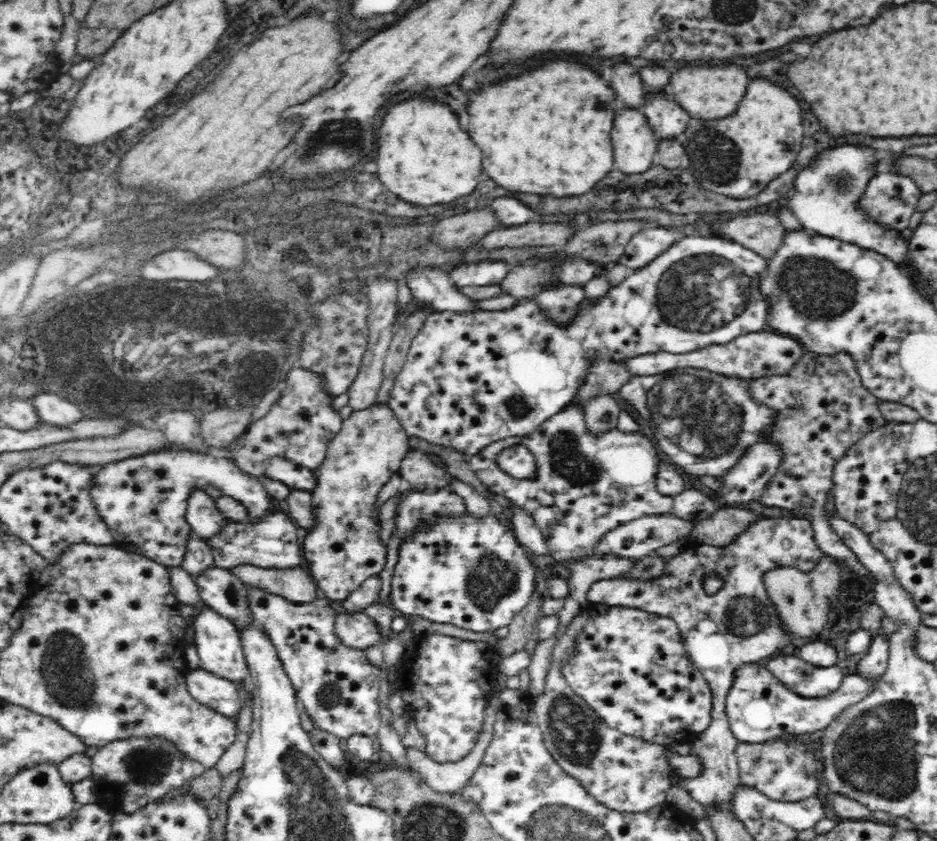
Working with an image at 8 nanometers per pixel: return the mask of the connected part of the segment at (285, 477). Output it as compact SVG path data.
M272 458L266 466L266 476L286 483L293 490L314 493L318 486L318 477L313 469L292 464L285 458Z

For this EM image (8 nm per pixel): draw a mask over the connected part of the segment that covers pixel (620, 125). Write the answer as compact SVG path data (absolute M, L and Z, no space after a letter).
M618 110L612 142L614 142L614 164L622 174L645 174L653 165L658 140L652 135L645 116L638 110Z

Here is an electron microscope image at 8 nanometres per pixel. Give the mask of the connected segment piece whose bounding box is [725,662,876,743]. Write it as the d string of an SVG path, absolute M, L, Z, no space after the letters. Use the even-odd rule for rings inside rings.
M745 662L733 672L732 684L725 698L725 713L733 735L747 743L768 742L787 732L813 733L826 728L843 708L856 704L875 682L867 682L865 678L852 674L845 676L840 686L830 694L819 697L800 696L786 688L763 662Z

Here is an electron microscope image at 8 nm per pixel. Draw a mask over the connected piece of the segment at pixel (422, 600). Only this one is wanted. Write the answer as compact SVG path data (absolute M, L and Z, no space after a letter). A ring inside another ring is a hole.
M468 514L462 519L439 521L432 531L419 533L412 541L400 544L394 570L390 602L400 615L418 615L433 622L489 633L508 626L516 612L529 606L528 598L539 574L513 530L492 515L484 519L472 519Z

